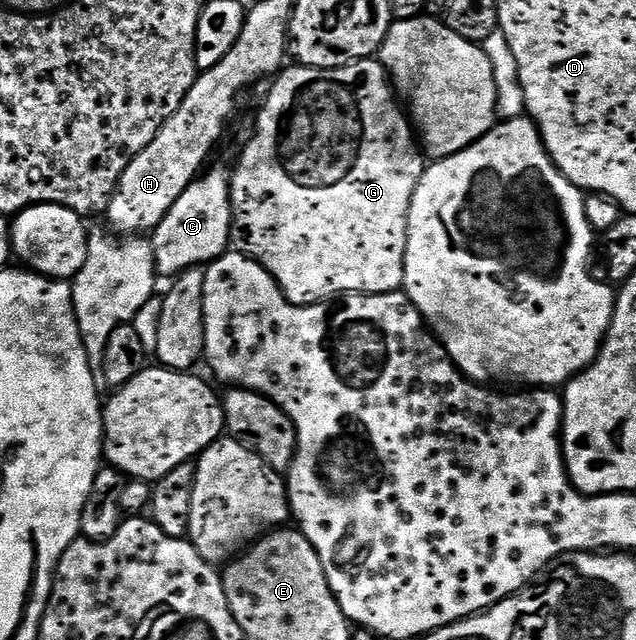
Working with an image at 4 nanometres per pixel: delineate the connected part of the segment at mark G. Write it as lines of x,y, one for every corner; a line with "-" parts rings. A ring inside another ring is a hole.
361,58
358,62
350,62
335,70
317,70
311,66
290,64
270,84
270,91
267,92
266,99
262,102
262,111
258,114
258,127
243,150
238,167
233,167
230,179
230,203
234,213
230,246
233,253
256,260
274,277
286,299
297,306
315,306
318,302
334,300
348,294
399,293
406,284
404,268
408,244
408,212
412,196
420,184
428,162
420,149
419,139
407,111
400,105
392,89
386,69
382,67
381,61
374,58

